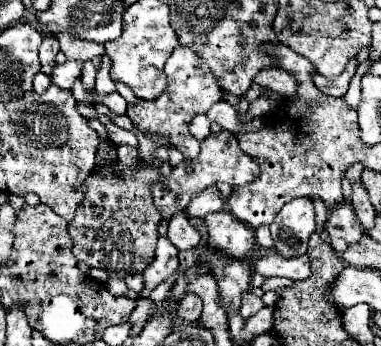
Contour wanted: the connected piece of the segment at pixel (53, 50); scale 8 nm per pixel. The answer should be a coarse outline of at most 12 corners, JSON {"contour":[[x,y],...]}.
{"contour":[[44,35],[40,45],[42,71],[50,73],[60,47],[56,37]]}

